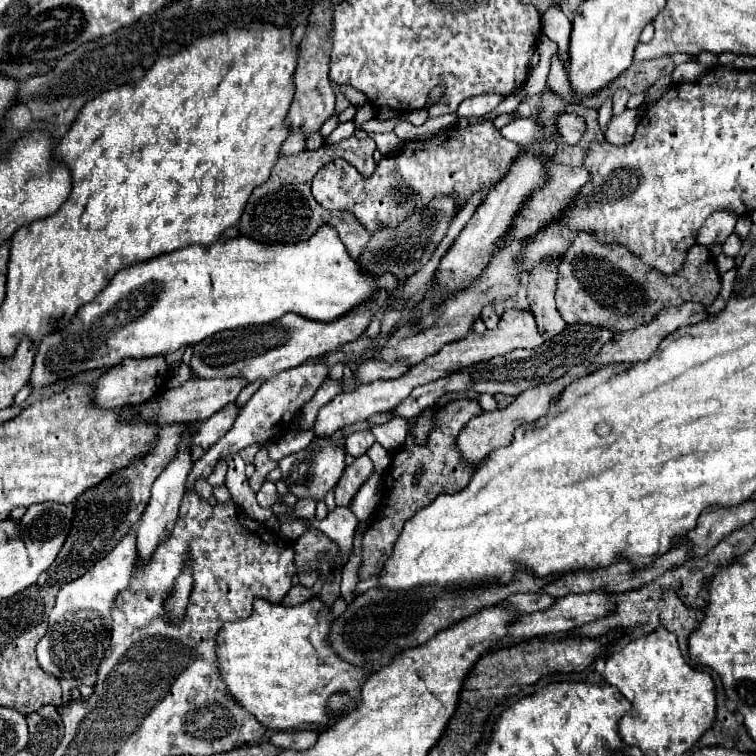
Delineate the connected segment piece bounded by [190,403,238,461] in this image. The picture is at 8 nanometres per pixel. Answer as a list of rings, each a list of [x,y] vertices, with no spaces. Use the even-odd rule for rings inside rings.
[[[228,403],[224,409],[220,409],[218,413],[214,413],[212,417],[208,417],[206,421],[202,421],[198,425],[198,431],[196,431],[192,445],[190,445],[190,455],[194,461],[198,457],[202,457],[208,451],[208,447],[212,447],[232,427],[236,415],[238,415],[236,405]]]

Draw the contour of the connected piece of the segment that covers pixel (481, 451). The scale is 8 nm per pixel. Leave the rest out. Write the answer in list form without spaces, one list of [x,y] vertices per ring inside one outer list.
[[[560,377],[560,379],[554,379],[552,383],[546,383],[546,385],[538,385],[538,387],[532,387],[528,391],[524,391],[520,397],[514,399],[514,403],[510,403],[506,409],[502,411],[492,411],[492,413],[482,413],[482,415],[476,415],[472,417],[464,427],[462,431],[458,433],[456,437],[456,447],[462,455],[462,461],[466,465],[478,465],[488,453],[500,449],[500,447],[508,447],[508,443],[512,443],[512,435],[514,435],[514,429],[520,427],[522,423],[532,423],[536,421],[538,417],[546,415],[548,413],[548,405],[550,401],[560,393],[564,391],[566,387],[566,379]]]

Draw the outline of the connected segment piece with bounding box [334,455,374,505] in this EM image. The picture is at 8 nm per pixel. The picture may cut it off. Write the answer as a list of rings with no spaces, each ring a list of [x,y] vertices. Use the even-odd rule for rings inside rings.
[[[368,455],[356,457],[352,465],[348,465],[340,477],[340,481],[334,487],[334,499],[336,505],[348,505],[348,499],[352,499],[352,495],[360,489],[360,483],[364,483],[364,479],[374,471],[374,465],[370,463]]]

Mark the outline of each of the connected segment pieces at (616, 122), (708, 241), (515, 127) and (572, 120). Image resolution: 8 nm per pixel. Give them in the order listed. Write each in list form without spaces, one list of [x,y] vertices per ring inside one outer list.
[[[626,109],[620,115],[614,115],[604,131],[604,139],[612,145],[624,145],[632,141],[632,135],[636,131],[636,123],[638,123],[638,111],[636,109]]]
[[[716,211],[716,213],[712,213],[704,221],[704,227],[700,229],[700,245],[710,247],[714,243],[724,243],[726,237],[734,233],[736,219],[738,217],[732,211]]]
[[[516,119],[516,121],[508,123],[506,127],[502,127],[500,133],[506,139],[510,139],[514,143],[520,143],[520,145],[530,145],[536,139],[544,139],[542,129],[534,121],[530,121],[530,119]]]
[[[562,115],[560,117],[560,139],[568,145],[576,145],[580,139],[582,139],[582,133],[584,133],[584,119],[578,117],[578,115]]]

